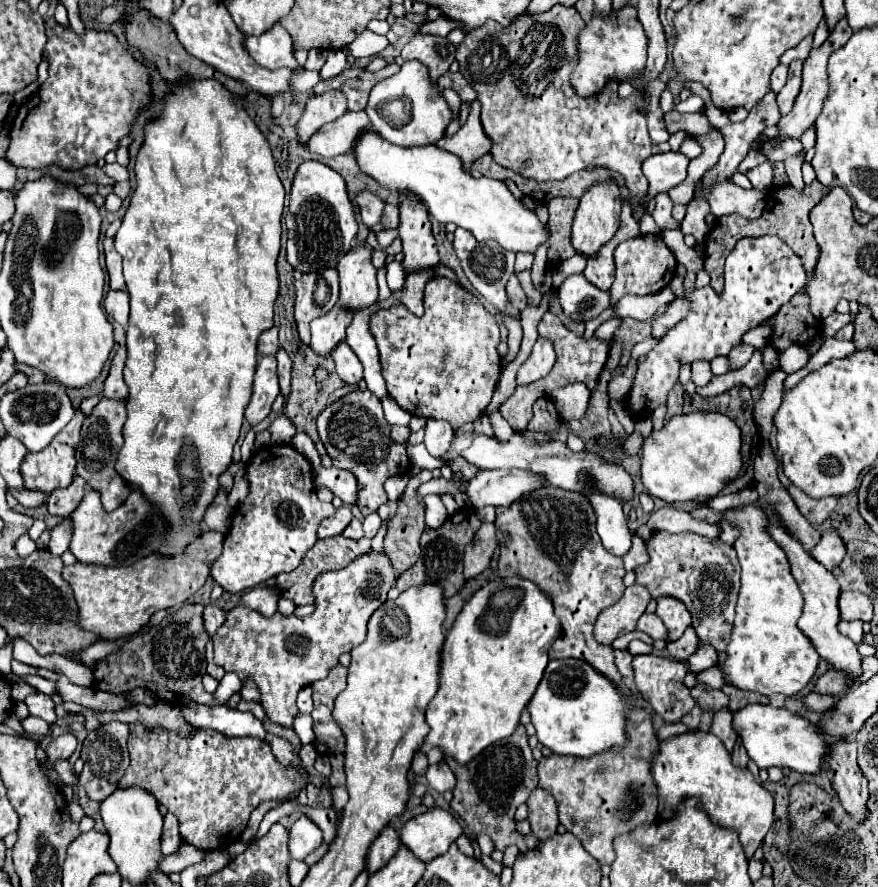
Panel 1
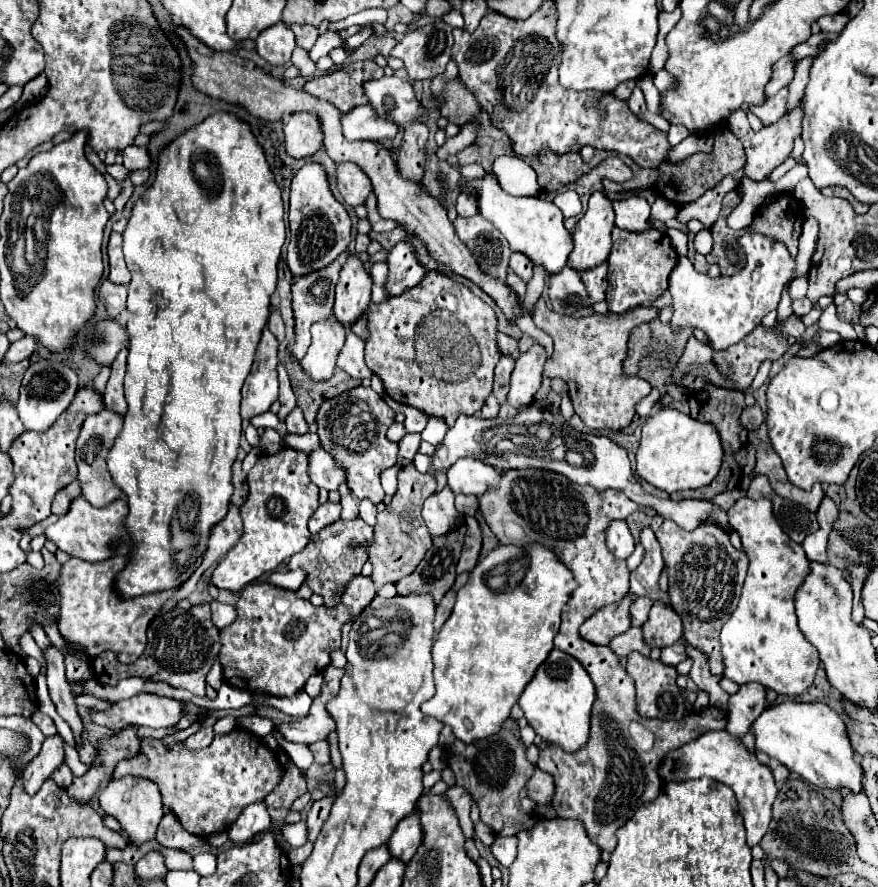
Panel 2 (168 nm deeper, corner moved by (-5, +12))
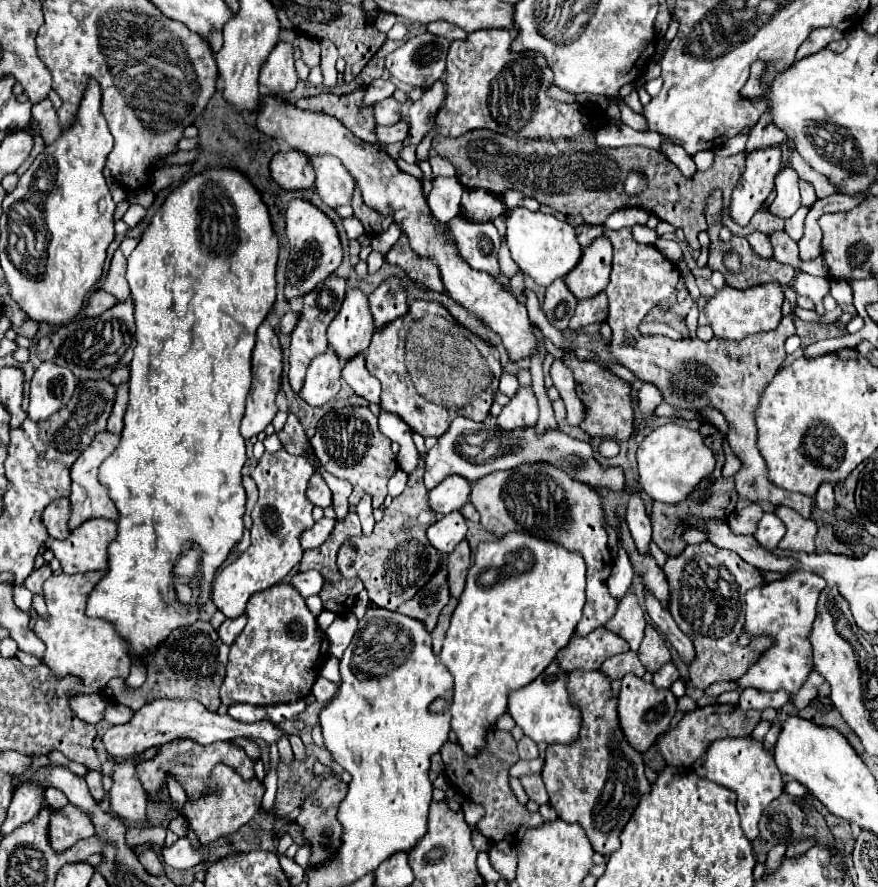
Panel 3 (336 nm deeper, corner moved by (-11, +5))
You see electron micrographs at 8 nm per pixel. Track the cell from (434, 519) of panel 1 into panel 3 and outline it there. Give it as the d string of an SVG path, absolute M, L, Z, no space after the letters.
M451 511L449 515L445 515L427 529L427 537L439 553L451 553L455 545L465 539L465 533L467 523L461 511Z

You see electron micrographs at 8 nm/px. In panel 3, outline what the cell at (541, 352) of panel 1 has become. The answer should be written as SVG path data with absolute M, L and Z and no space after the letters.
M519 387L517 395L503 407L501 415L497 417L497 425L505 431L517 429L517 427L529 427L535 425L539 419L539 407L535 393L529 387Z

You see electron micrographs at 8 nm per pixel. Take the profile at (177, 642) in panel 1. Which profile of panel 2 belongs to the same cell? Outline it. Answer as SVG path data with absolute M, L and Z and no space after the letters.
M199 604L191 610L175 608L149 624L147 646L133 664L125 666L115 660L117 656L113 656L113 652L103 652L101 656L97 656L97 660L93 660L93 674L99 682L111 686L115 686L123 678L139 676L153 682L161 680L173 688L185 688L197 696L205 696L205 676L211 670L219 648L219 630L215 628L215 624L211 624L209 604Z

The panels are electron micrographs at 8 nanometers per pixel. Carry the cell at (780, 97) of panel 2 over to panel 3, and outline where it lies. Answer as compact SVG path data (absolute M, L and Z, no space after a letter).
M765 115L757 121L757 125L749 131L749 141L747 141L747 153L753 149L763 149L763 147L771 147L775 143L783 143L785 135L783 131L779 131L779 127L775 127L771 123L771 119L767 119Z

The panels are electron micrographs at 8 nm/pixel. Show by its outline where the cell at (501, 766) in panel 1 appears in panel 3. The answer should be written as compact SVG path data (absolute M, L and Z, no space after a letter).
M493 729L487 735L487 747L475 755L469 757L463 753L463 749L457 743L447 741L441 747L441 755L445 761L445 777L453 787L457 787L463 795L467 795L471 801L483 805L485 815L477 823L479 833L483 833L489 841L509 841L519 843L519 839L529 829L529 811L525 805L521 805L515 797L515 793L509 787L509 769L519 761L517 755L517 741L509 731Z

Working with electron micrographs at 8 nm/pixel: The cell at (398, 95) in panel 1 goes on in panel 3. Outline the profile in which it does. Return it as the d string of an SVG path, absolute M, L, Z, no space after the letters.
M393 97L375 103L375 121L379 125L395 125L399 119L401 119L399 105Z

